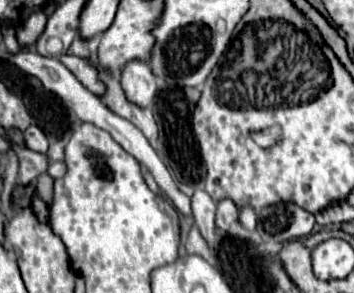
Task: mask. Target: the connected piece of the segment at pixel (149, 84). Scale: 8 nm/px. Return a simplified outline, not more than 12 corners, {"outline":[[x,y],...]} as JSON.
{"outline":[[146,61],[122,67],[122,89],[140,107],[154,101],[156,79]]}

